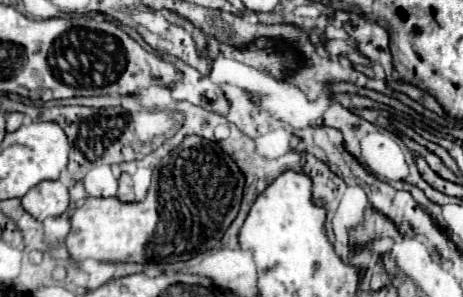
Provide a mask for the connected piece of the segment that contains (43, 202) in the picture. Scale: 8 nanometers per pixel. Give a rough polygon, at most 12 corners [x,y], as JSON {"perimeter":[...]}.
{"perimeter":[[60,180],[40,182],[22,198],[38,222],[68,208]]}

